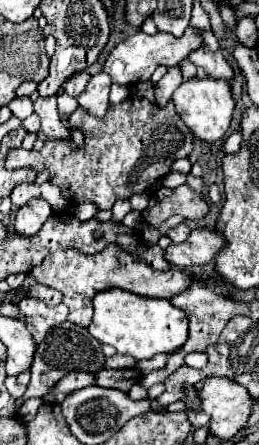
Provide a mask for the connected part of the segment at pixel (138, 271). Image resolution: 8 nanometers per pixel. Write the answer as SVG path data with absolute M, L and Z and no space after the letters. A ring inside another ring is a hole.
M110 245L104 251L94 253L94 255L86 255L86 253L80 253L76 249L50 253L50 255L46 255L46 259L40 265L36 265L30 271L30 275L40 285L58 289L62 293L62 301L70 309L68 319L72 323L84 325L84 327L88 327L90 321L92 321L92 299L94 299L94 295L108 289L108 287L120 287L120 289L126 289L130 293L138 293L138 295L144 295L144 297L170 299L170 297L182 293L190 283L196 281L194 277L190 277L188 273L184 273L180 269L154 271L144 261L140 263L132 255L124 253L118 245Z

